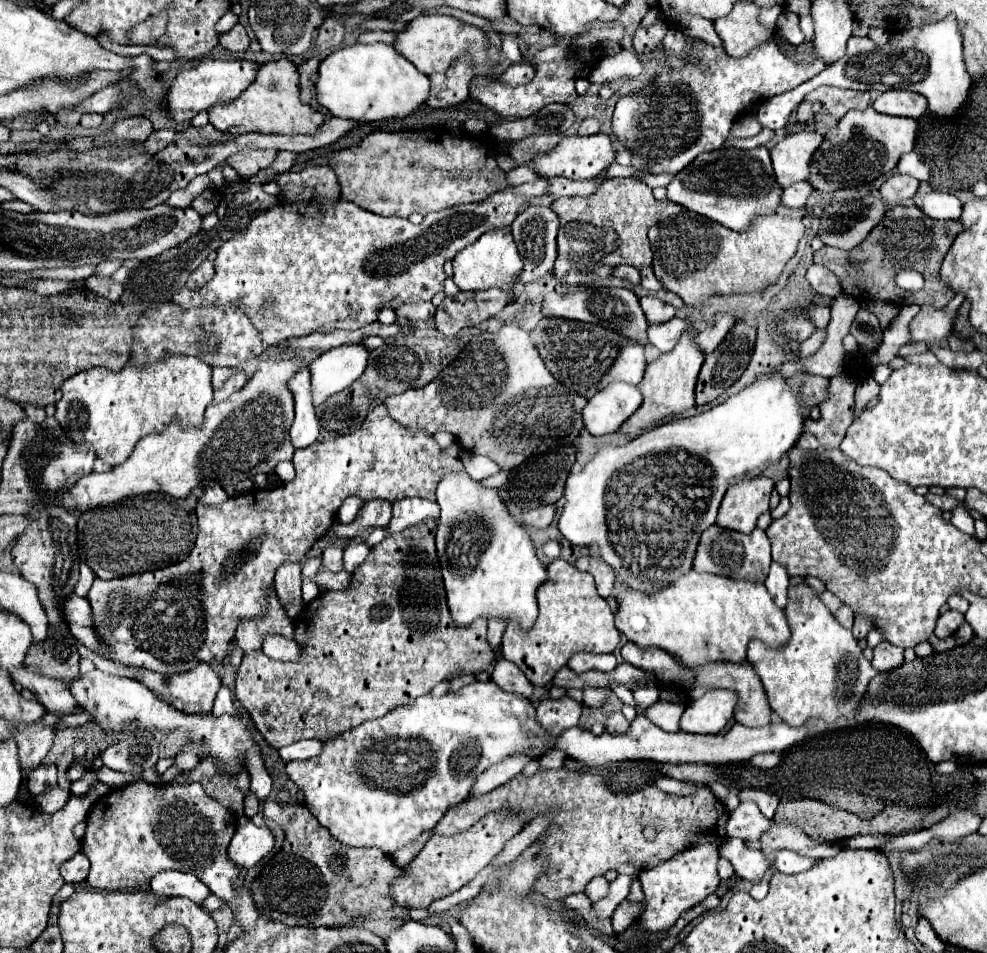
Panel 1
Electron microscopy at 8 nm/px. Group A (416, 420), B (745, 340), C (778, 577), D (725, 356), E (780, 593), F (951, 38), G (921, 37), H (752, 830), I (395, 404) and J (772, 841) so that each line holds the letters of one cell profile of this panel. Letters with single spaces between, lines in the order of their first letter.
A I
B D
C E
F G
H
J

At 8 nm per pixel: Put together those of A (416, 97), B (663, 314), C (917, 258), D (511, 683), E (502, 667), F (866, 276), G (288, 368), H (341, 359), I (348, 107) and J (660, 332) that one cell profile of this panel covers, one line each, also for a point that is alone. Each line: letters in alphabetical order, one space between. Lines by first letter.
A I
B
C F
D E
G
H
J

